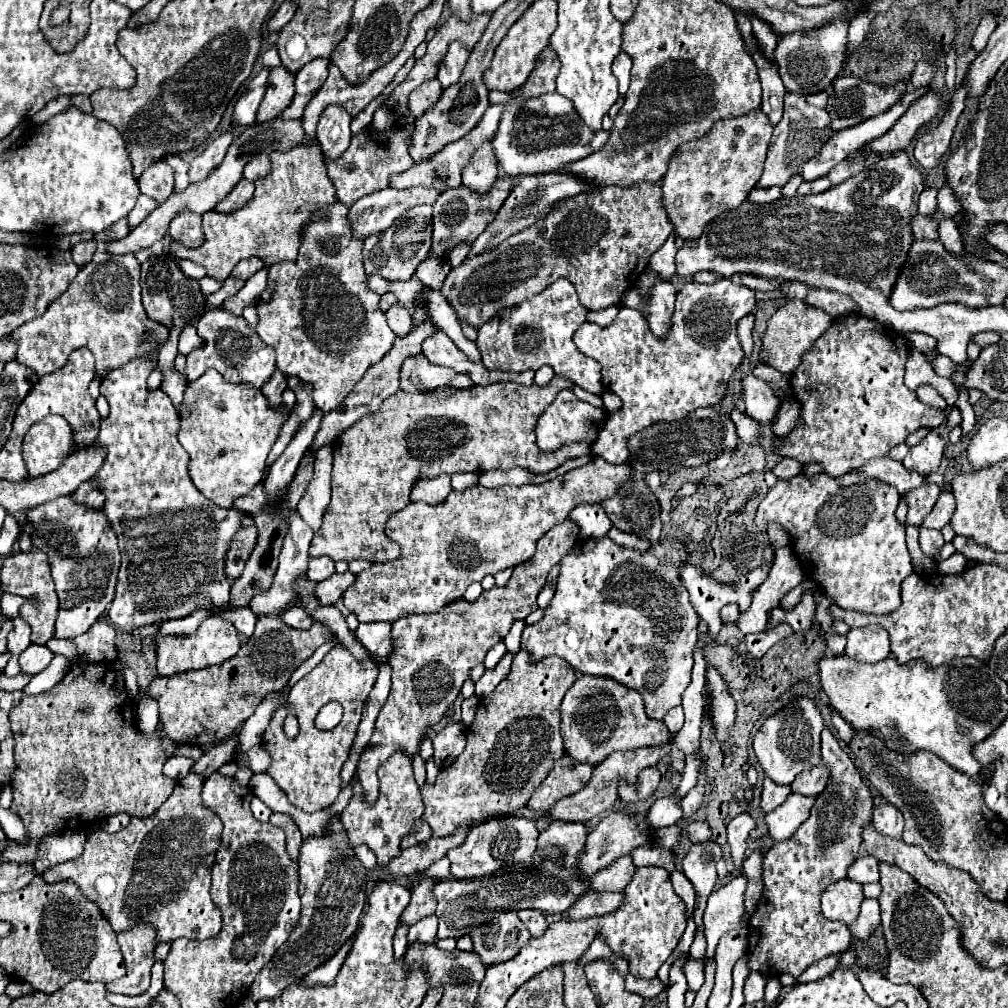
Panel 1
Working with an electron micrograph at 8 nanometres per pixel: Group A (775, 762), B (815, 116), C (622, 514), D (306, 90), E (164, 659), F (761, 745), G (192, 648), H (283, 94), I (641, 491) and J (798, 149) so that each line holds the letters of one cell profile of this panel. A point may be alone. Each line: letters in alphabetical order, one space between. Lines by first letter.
A F
B J
C I
D
E G
H

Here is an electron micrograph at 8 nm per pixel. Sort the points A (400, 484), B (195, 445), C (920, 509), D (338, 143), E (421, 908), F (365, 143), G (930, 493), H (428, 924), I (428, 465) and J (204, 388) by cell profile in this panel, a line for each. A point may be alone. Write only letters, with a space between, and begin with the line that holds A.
A I
B J
C G
D
E
F
H

